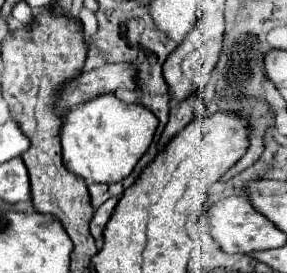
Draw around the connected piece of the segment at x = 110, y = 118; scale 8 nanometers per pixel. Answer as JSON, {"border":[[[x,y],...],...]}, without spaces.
{"border":[[[99,95],[81,105],[69,109],[61,125],[63,163],[69,171],[83,177],[89,183],[115,183],[125,179],[143,153],[149,149],[157,117],[143,105],[127,105],[115,95]]]}

